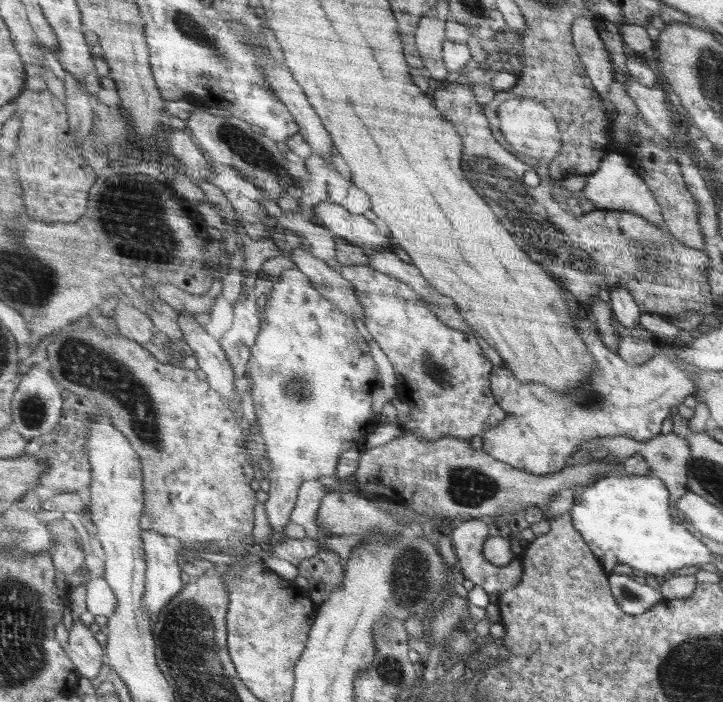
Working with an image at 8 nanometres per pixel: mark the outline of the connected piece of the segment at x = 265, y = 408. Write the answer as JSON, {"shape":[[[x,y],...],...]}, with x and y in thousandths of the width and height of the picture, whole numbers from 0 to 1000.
{"shape":[[[409,379],[387,390],[385,400],[379,400],[376,416],[364,425],[361,434],[360,473],[346,496],[340,534],[347,538],[344,561],[351,571],[368,651],[375,660],[372,708],[365,724],[380,769],[398,769],[391,762],[393,751],[402,744],[415,692],[422,685],[470,675],[470,652],[476,652],[483,641],[505,632],[509,620],[527,603],[527,590],[517,584],[517,558],[527,546],[526,527],[491,457],[451,427]]]}

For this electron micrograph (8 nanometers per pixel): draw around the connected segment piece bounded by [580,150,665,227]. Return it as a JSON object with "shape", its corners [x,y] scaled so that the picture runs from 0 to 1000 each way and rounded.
{"shape":[[[846,214],[835,219],[834,231],[823,246],[813,249],[813,256],[802,274],[808,291],[822,292],[820,299],[852,299],[871,302],[895,311],[896,316],[913,322],[916,309],[911,291],[907,288],[902,272],[896,269],[888,252],[871,238],[860,217]]]}

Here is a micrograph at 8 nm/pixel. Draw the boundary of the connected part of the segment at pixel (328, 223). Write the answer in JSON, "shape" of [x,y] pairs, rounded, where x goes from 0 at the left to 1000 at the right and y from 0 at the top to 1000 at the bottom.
{"shape":[[[445,288],[434,293],[432,315],[505,358],[528,359],[542,355],[537,335],[502,306],[488,305],[473,292]]]}

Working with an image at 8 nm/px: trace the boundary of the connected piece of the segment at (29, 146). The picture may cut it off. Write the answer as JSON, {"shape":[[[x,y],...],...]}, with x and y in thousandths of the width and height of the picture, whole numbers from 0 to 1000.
{"shape":[[[36,125],[19,145],[33,178],[17,224],[28,242],[39,309],[66,319],[111,313],[122,302],[122,279],[134,249],[107,211],[91,144],[68,127],[51,131]]]}

